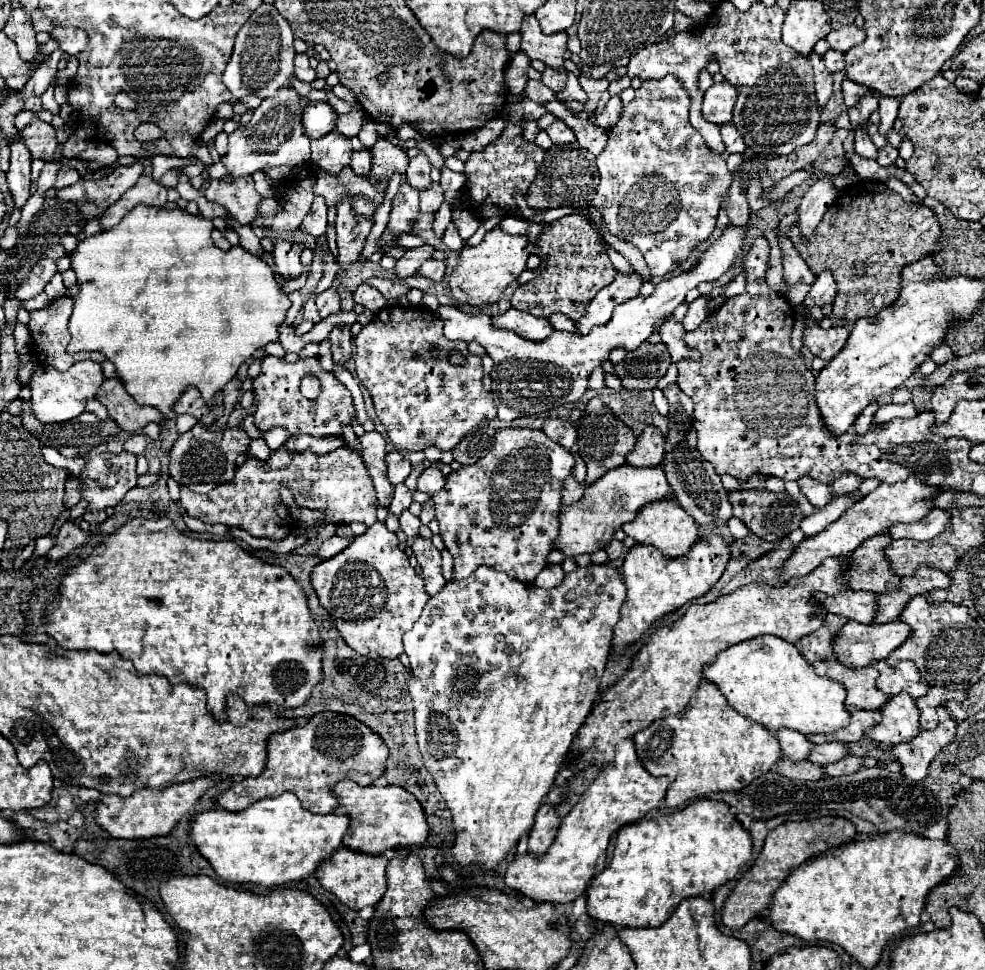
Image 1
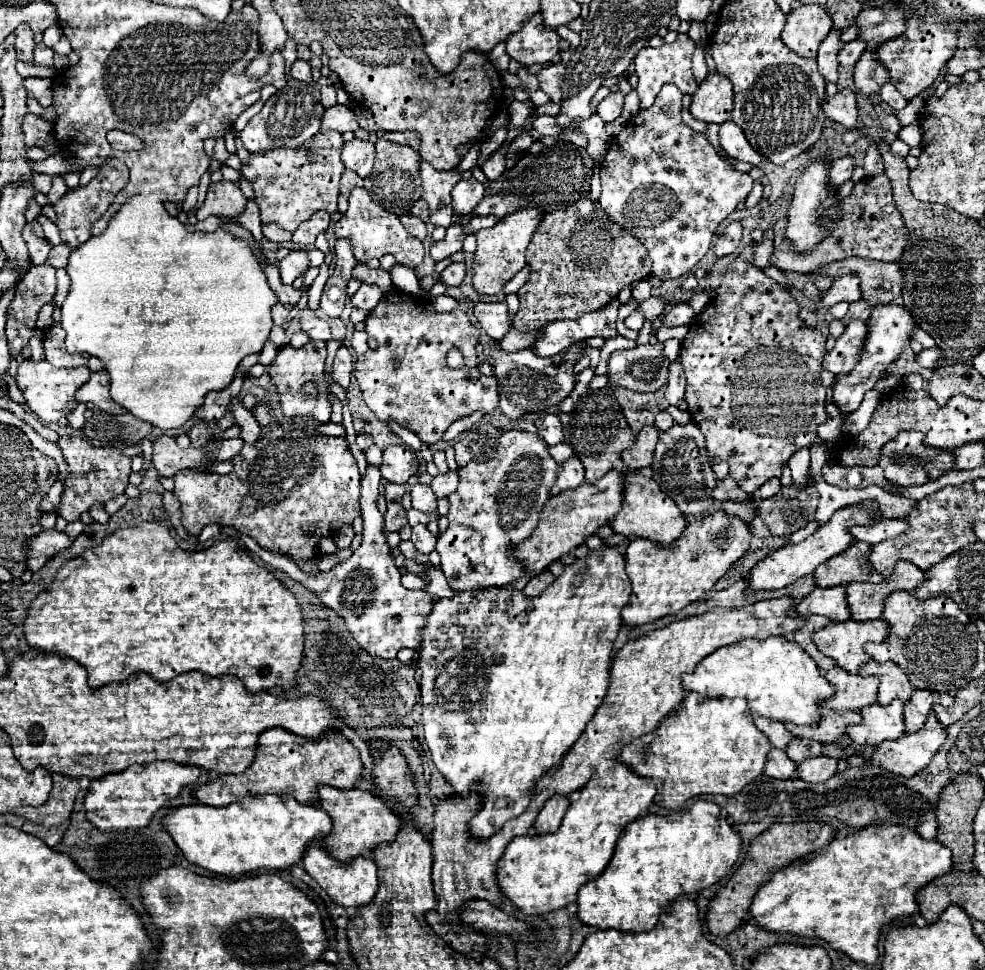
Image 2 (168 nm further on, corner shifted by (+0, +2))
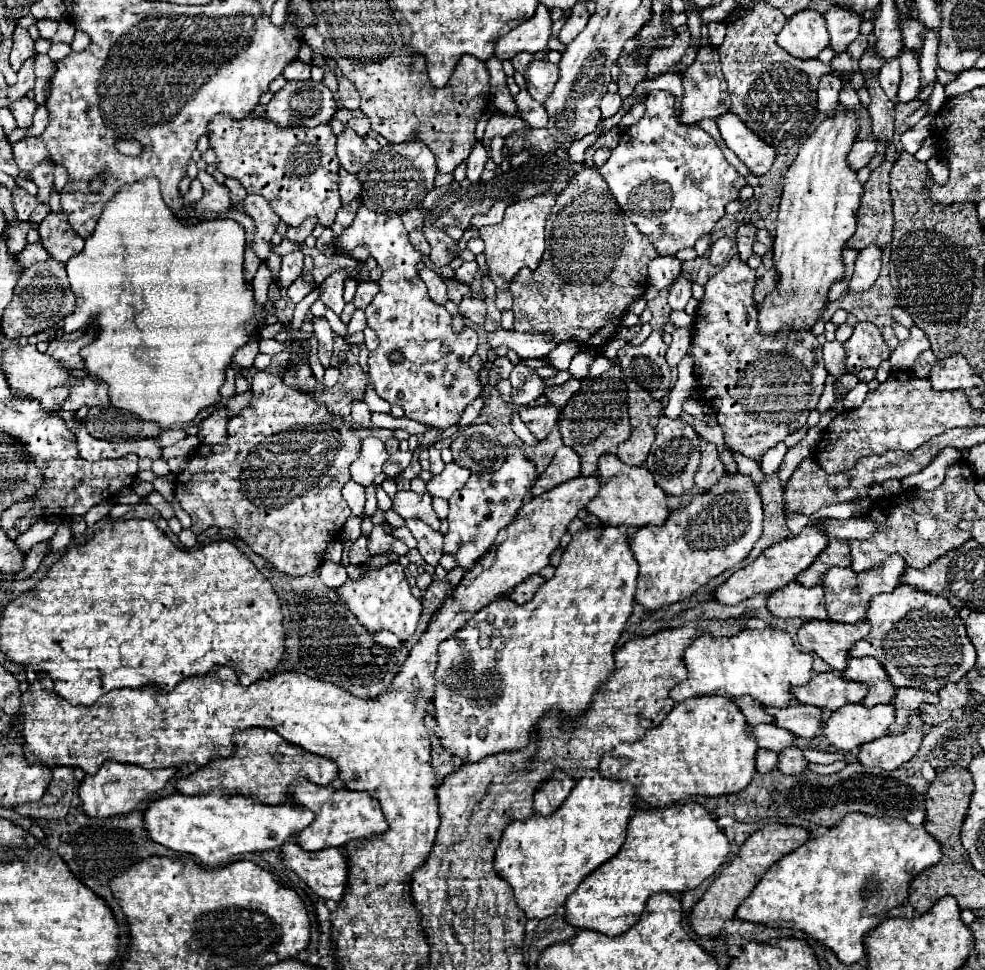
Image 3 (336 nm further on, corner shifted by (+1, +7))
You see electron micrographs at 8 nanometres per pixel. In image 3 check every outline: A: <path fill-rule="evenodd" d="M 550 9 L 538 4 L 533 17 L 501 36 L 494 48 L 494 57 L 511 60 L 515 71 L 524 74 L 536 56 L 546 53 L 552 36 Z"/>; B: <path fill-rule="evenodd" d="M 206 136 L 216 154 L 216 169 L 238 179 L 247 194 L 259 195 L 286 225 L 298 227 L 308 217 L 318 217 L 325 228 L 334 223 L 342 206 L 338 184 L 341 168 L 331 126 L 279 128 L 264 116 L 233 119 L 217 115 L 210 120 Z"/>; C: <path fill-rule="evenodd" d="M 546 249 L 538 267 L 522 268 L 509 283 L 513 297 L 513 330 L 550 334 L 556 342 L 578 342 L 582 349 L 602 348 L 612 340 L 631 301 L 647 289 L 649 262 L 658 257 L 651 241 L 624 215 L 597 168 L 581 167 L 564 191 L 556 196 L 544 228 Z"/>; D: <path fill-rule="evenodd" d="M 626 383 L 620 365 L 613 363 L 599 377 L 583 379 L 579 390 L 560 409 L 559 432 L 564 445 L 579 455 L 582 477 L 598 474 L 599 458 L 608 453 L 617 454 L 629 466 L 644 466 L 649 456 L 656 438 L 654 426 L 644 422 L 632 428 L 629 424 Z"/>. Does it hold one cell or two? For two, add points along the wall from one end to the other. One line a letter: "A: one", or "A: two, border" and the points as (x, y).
A: two, border (536, 55), (520, 51), (511, 60)
B: one
C: one
D: two, border (632, 428), (630, 435), (617, 448), (616, 453)

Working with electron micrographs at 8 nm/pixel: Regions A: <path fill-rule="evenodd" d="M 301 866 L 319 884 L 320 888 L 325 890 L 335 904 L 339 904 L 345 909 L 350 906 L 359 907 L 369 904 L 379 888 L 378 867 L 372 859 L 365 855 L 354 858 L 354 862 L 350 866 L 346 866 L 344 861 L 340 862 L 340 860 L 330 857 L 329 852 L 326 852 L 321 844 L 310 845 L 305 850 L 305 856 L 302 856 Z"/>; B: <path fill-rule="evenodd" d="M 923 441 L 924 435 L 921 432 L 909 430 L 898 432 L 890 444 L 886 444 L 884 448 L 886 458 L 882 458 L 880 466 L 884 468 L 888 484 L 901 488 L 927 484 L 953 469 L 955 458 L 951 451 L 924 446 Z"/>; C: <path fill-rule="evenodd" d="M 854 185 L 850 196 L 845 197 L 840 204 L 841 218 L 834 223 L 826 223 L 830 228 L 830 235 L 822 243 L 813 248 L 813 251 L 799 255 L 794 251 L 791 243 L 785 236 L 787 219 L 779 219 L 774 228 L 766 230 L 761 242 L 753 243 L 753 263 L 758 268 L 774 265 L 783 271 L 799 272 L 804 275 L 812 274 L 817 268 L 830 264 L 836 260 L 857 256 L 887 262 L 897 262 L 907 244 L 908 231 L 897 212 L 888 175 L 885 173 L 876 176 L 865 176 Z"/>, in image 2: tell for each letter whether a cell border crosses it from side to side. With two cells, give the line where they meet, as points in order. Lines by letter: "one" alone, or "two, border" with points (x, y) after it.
A: one
B: one
C: two, border (773, 229), (772, 251), (769, 255), (769, 262), (771, 264)

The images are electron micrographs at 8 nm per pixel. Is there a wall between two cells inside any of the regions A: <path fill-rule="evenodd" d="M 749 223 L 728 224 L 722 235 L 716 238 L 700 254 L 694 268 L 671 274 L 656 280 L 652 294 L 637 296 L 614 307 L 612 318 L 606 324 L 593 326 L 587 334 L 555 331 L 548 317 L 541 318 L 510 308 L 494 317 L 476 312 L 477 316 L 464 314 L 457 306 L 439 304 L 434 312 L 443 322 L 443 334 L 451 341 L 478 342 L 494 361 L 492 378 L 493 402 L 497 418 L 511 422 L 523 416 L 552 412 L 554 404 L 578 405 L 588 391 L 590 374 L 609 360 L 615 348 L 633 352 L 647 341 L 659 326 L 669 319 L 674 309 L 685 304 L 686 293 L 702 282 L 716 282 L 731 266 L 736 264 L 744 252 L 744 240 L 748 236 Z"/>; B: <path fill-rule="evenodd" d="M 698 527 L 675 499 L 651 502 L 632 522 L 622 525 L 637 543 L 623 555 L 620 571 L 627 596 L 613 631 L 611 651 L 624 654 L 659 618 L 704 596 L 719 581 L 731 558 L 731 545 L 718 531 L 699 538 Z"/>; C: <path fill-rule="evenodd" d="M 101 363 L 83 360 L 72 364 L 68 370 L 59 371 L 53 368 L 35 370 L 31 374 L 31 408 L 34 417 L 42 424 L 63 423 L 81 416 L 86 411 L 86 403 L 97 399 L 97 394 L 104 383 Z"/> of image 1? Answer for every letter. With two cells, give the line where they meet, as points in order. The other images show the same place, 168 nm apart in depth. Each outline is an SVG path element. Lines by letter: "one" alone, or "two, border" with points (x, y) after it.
A: two, border (492, 317), (491, 321), (501, 328), (512, 329), (534, 341), (544, 340), (555, 331)
B: two, border (698, 537), (691, 545), (691, 548), (677, 558), (666, 557), (653, 545), (637, 543)
C: one

